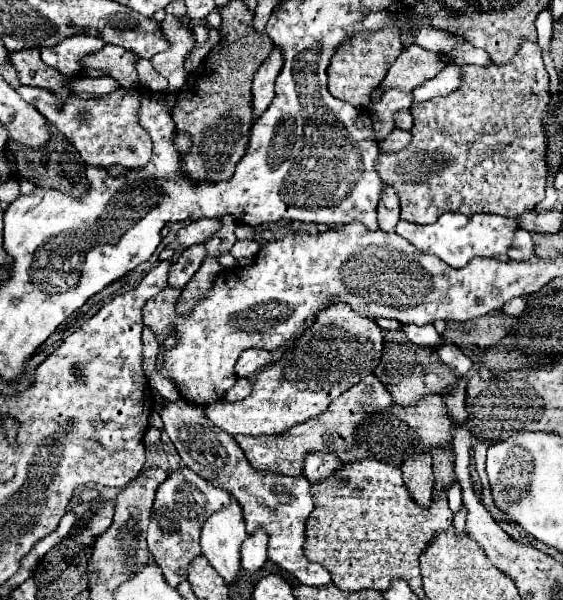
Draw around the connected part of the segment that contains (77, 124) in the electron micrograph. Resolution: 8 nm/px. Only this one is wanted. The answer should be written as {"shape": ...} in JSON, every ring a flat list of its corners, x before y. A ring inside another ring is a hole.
{"shape":[[17,87,19,95,31,103,41,115,55,125,79,151,81,159,87,165,107,167,107,165,123,165,123,167,145,167,151,159,151,137,143,127,139,127,139,89,135,87,119,87,109,95,99,95,93,99,79,99,75,95,67,95,67,99,55,99,51,91,43,91,41,87]]}

